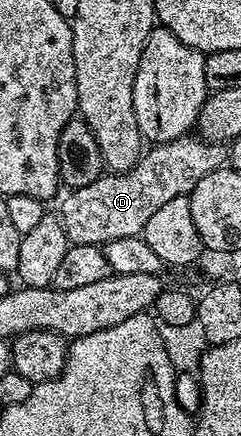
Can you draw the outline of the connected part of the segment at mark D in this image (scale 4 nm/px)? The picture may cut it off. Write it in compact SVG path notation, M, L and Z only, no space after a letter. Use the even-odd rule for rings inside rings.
M195 136L152 145L131 170L123 174L104 173L93 180L93 184L85 184L85 188L68 193L63 207L57 210L63 219L68 243L72 246L102 246L109 240L121 240L121 236L142 235L145 224L149 224L149 216L153 216L157 208L163 207L169 200L188 197L204 176L220 169L224 162L222 145L202 141Z

